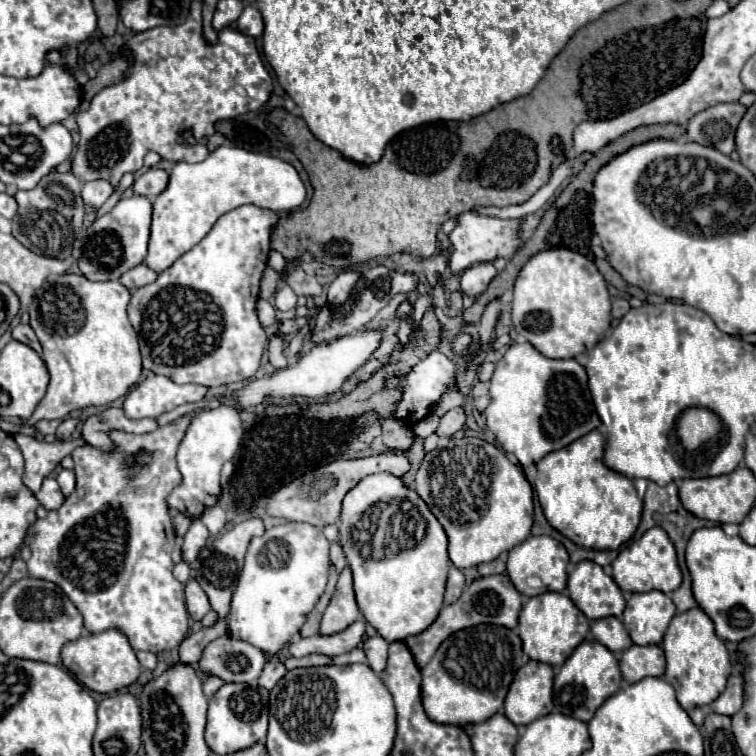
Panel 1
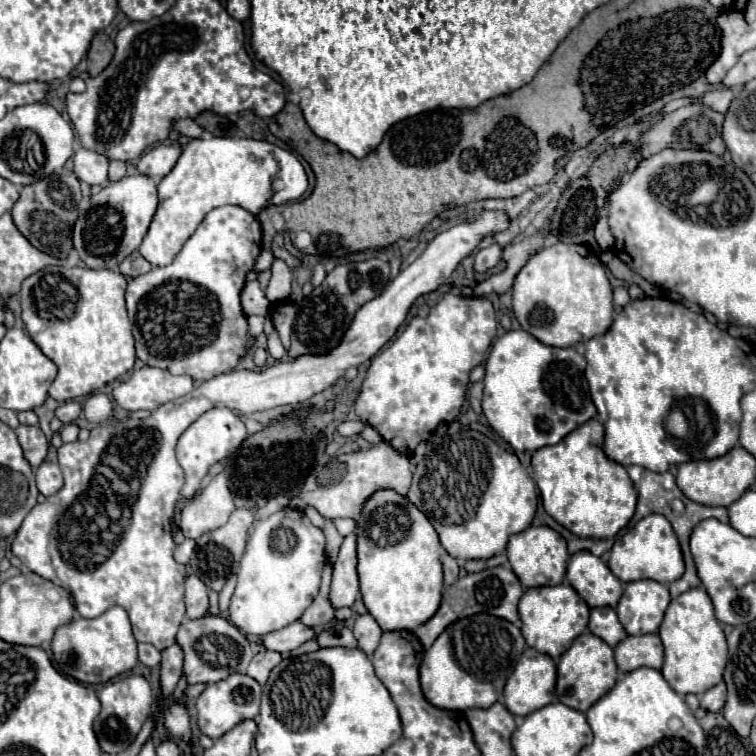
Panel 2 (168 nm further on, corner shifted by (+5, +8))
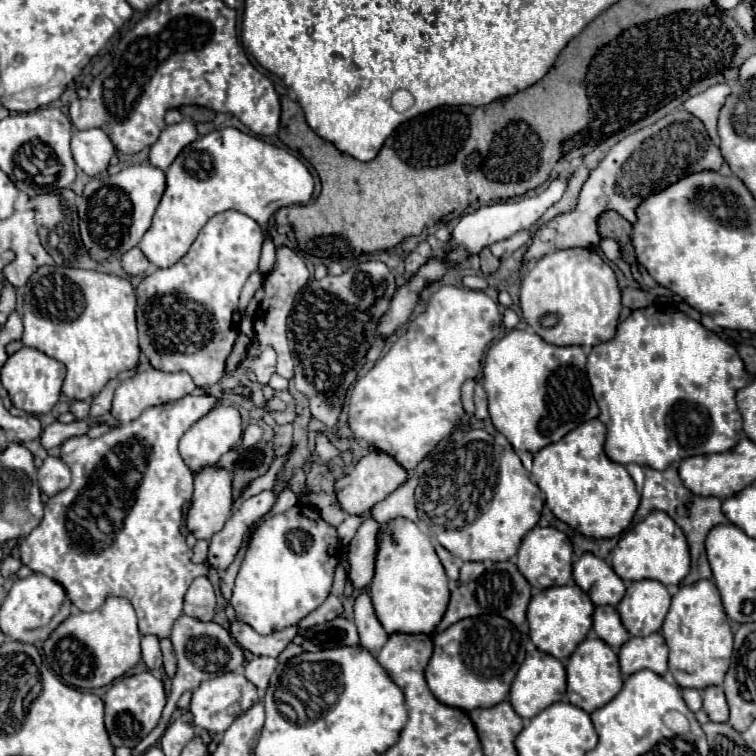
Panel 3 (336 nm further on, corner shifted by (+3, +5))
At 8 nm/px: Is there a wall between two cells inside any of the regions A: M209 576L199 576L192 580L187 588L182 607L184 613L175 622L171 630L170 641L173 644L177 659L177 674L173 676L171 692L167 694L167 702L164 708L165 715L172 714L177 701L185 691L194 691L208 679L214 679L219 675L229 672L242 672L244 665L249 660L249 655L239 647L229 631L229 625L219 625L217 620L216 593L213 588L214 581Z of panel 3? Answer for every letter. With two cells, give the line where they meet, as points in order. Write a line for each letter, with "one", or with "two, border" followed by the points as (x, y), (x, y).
A: two, border (183, 614), (204, 621), (216, 619)

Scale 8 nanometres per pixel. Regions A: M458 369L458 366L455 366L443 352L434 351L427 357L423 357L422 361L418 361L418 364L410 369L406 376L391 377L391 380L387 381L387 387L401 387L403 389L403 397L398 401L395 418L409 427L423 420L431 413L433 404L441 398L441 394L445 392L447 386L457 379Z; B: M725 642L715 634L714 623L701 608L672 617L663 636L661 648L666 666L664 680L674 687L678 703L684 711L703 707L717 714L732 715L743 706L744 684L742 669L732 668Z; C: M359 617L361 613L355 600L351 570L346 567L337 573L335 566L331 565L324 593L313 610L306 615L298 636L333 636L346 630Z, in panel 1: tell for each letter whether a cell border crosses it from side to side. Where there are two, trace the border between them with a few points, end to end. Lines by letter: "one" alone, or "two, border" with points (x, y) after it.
A: one
B: two, border (734, 669), (726, 680), (725, 688), (708, 705), (708, 708)
C: two, border (339, 573), (333, 594), (321, 615), (318, 633)

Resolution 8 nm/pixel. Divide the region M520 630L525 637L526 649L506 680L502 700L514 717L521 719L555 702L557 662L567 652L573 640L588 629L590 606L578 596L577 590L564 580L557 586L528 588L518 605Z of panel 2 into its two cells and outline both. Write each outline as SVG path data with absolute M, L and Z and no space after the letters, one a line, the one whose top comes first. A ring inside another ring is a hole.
M564 580L557 586L526 589L519 599L518 614L526 647L549 655L558 662L562 654L569 650L573 640L588 629L590 606L578 596L577 590Z
M526 647L515 665L515 669L512 669L509 679L506 680L502 694L504 706L517 719L521 719L531 712L536 712L536 710L544 708L546 704L555 702L556 680L557 662L549 655L542 654L534 648Z

